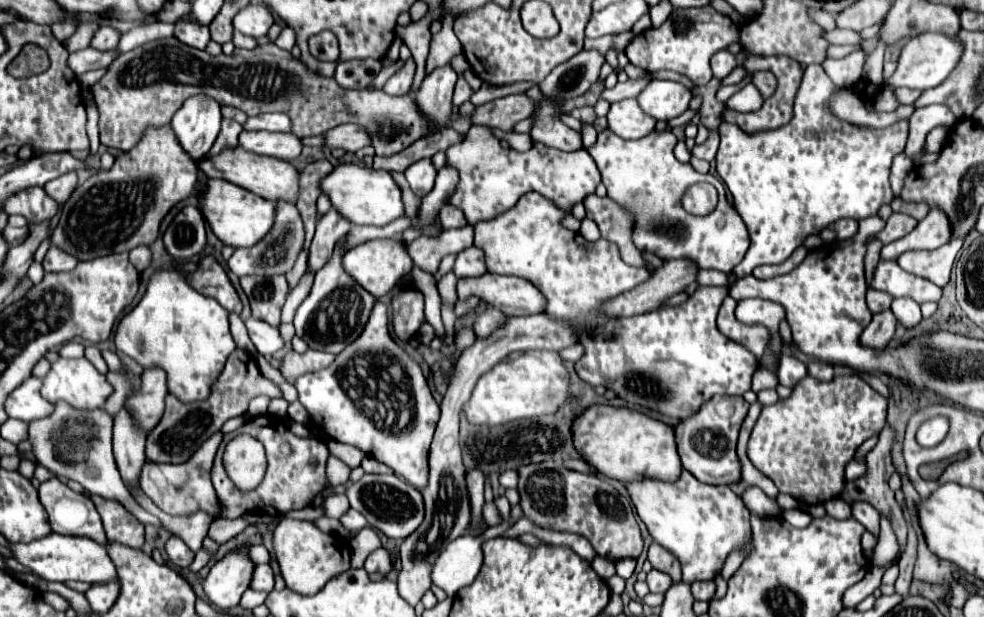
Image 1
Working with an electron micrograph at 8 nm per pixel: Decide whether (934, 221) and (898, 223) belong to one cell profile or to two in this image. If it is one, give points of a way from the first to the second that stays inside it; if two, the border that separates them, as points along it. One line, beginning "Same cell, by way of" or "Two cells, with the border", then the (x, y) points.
Two cells, with the border (883, 246), (905, 237), (918, 226), (919, 222)

